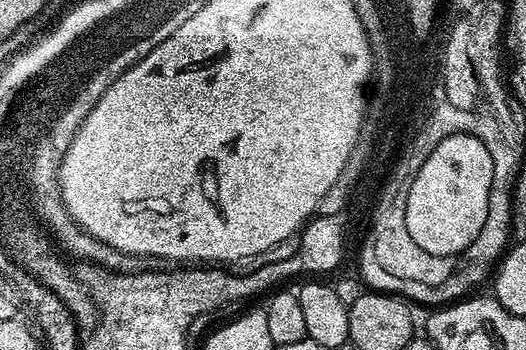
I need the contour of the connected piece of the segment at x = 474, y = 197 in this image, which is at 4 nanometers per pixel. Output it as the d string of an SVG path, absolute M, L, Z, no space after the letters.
M467 132L456 136L456 140L444 140L444 144L440 144L440 148L436 148L436 152L432 154L432 160L424 164L424 172L420 172L420 180L416 180L416 188L412 188L412 200L408 200L408 205L406 205L406 218L408 228L412 228L412 236L416 236L416 240L420 240L424 248L428 248L428 252L456 252L456 248L463 250L464 244L468 244L468 240L472 240L472 236L475 236L476 228L484 224L484 203L488 201L488 179L494 176L492 165L490 153L484 142Z

